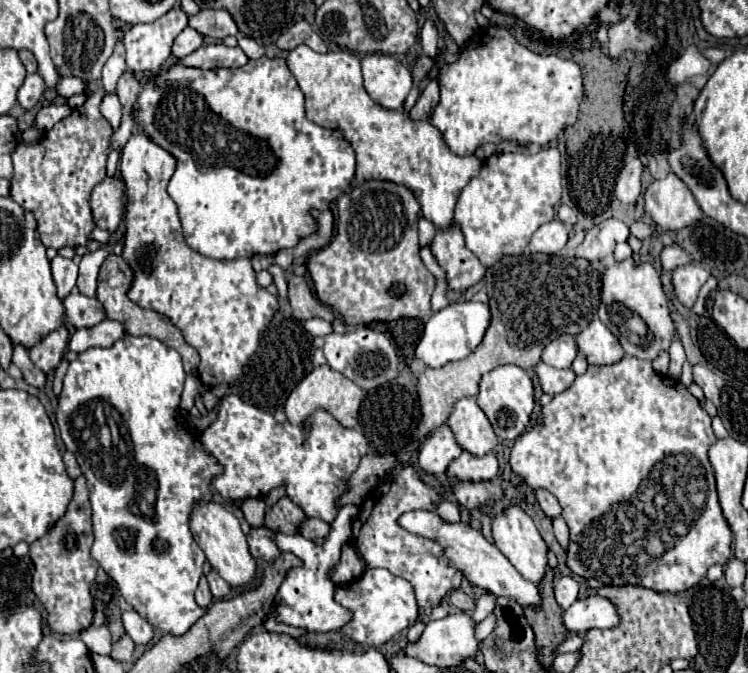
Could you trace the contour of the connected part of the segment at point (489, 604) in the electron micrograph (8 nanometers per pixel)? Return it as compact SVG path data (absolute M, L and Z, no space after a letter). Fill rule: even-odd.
M492 593L482 595L482 597L478 599L478 603L476 603L476 609L472 611L474 623L480 623L482 619L486 619L486 617L494 611L494 603L496 603L496 597L494 597Z

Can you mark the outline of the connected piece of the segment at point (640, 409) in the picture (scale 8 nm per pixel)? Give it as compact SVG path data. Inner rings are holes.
M624 355L622 361L614 365L604 365L604 367L594 367L590 365L588 371L572 383L570 389L558 393L552 397L552 401L542 407L544 413L544 427L534 427L532 431L526 431L520 435L510 451L510 465L516 475L524 477L528 485L534 487L544 487L550 493L556 495L560 507L562 507L562 517L568 525L570 531L570 545L566 551L566 565L572 573L592 579L604 585L642 585L646 589L658 591L658 593L682 593L686 589L692 589L698 585L704 577L710 565L726 565L728 559L732 557L730 545L732 545L732 531L722 517L722 509L718 503L718 493L716 493L716 481L714 481L714 471L708 461L708 449L716 441L710 425L708 413L700 407L698 399L678 381L668 381L668 377L654 373L650 361L636 359L632 355Z

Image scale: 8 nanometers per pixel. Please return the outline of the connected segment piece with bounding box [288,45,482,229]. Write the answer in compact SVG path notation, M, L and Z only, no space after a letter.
M298 45L288 55L288 67L294 73L300 89L306 97L306 117L318 125L340 129L344 133L344 137L352 143L352 147L356 151L356 179L358 181L384 179L384 181L404 185L416 195L416 201L420 203L424 217L428 221L432 221L436 229L444 229L454 223L454 207L456 207L458 195L468 185L468 181L478 175L482 161L478 161L474 155L470 155L470 157L454 155L446 147L440 131L432 123L412 121L404 111L402 113L388 111L388 109L382 109L378 103L374 103L372 97L364 89L360 59L354 53L336 51L336 53L320 55L316 51L312 51L308 45Z

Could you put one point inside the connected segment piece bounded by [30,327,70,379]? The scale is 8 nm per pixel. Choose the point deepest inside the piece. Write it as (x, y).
(47, 355)

